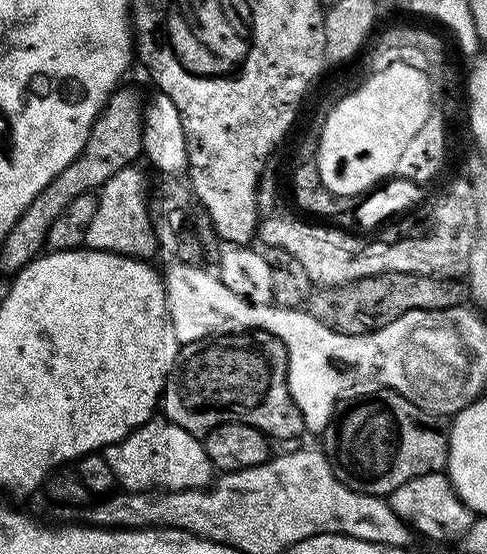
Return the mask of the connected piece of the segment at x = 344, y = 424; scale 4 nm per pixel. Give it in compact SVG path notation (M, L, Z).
M373 390L366 400L352 400L338 407L323 433L323 451L339 482L356 492L388 498L408 479L446 471L449 434L430 413L388 390Z

